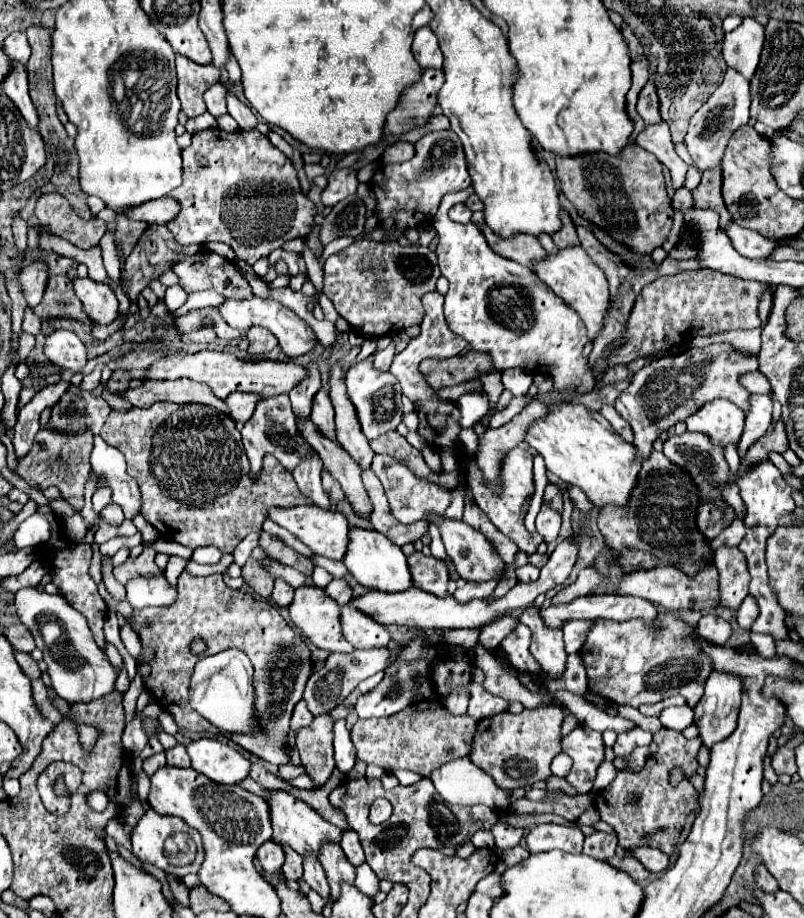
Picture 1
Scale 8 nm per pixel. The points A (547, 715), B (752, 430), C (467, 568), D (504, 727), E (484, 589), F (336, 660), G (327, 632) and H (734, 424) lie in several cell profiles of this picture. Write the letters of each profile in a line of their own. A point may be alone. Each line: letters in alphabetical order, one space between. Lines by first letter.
A D
B
C
E
F
G
H

